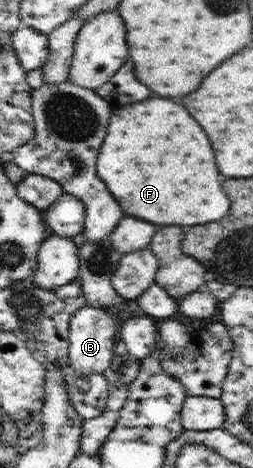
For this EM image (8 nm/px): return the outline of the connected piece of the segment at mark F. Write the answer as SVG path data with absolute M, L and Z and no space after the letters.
M151 97L115 109L97 173L125 213L161 225L201 225L229 213L229 199L217 179L219 167L201 125L183 105Z

